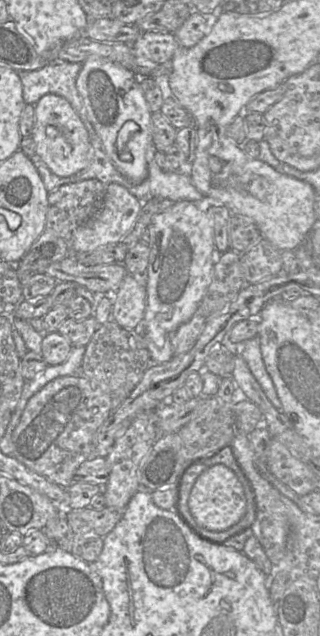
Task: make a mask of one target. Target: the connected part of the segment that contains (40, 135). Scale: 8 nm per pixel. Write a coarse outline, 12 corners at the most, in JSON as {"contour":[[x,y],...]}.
{"contour":[[56,94],[35,105],[36,154],[58,177],[92,160],[88,131]]}

